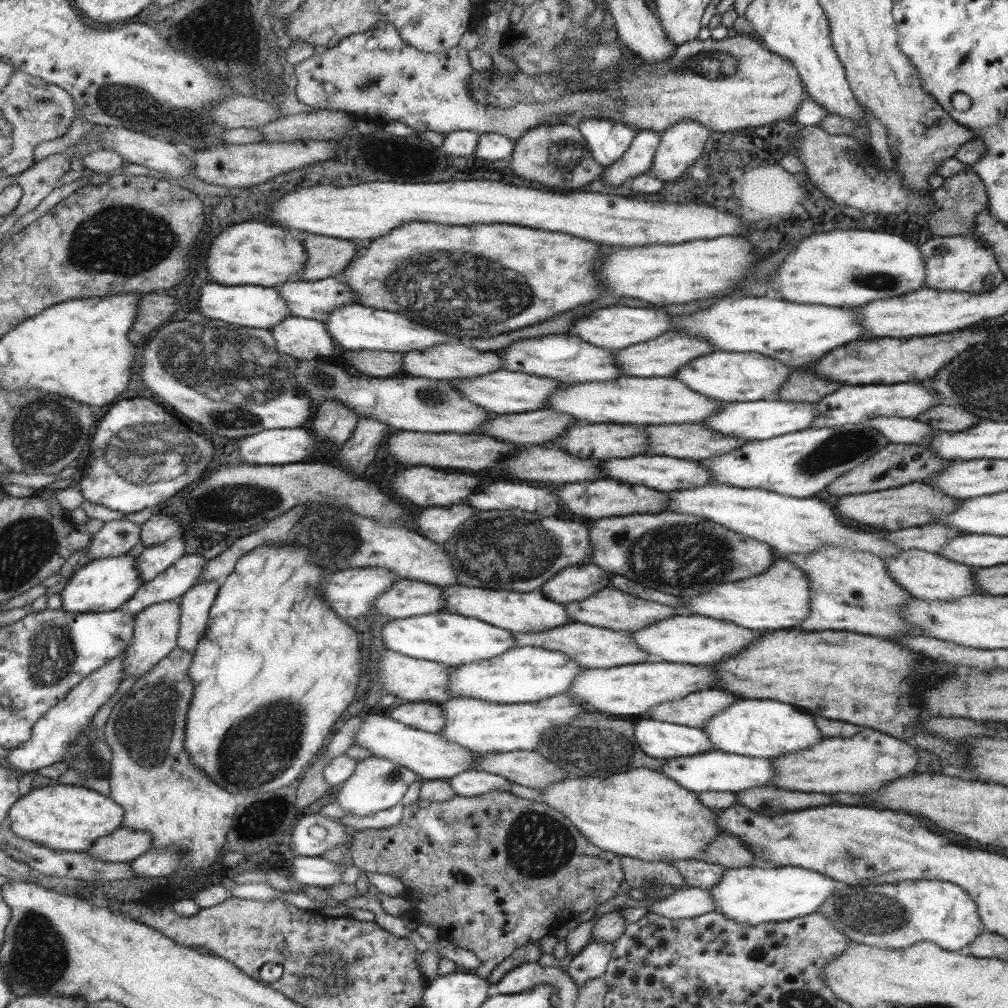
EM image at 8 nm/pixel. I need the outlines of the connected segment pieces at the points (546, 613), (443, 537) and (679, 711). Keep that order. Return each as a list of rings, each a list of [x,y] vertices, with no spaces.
[[[459,583],[457,586],[442,589],[444,590],[443,596],[445,599],[443,612],[472,617],[475,620],[484,621],[485,624],[505,629],[513,635],[516,633],[545,632],[545,630],[572,623],[572,618],[565,612],[564,605],[549,600],[540,590],[533,592],[489,590],[488,588],[463,586]]]
[[[459,503],[451,507],[426,507],[417,517],[415,516],[413,532],[420,533],[421,536],[443,545],[452,538],[456,530],[474,511],[474,508],[471,508],[467,503]]]
[[[723,689],[697,691],[675,702],[656,704],[648,714],[649,719],[659,722],[701,729],[714,714],[729,708],[736,699],[735,695]]]

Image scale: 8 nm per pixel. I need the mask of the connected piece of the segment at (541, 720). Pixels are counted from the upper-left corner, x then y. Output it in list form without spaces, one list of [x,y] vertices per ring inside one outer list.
[[[567,692],[527,704],[495,704],[471,697],[454,696],[439,706],[445,717],[445,726],[439,734],[451,744],[459,744],[461,748],[467,748],[469,752],[478,755],[534,751],[543,740],[546,730],[569,724],[577,714],[581,716],[591,711],[585,703],[577,704],[578,700]]]

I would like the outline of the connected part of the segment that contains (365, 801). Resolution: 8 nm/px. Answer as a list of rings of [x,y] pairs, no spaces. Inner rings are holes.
[[[369,756],[357,762],[351,776],[334,789],[335,802],[348,815],[368,816],[397,804],[407,790],[407,786],[414,780],[417,780],[417,776],[413,774],[412,769],[383,757]]]

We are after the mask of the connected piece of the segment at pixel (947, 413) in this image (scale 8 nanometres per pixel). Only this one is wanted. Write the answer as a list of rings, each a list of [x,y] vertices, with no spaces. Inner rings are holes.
[[[935,404],[912,419],[929,425],[934,431],[943,432],[963,432],[979,422],[979,418],[955,404]]]

